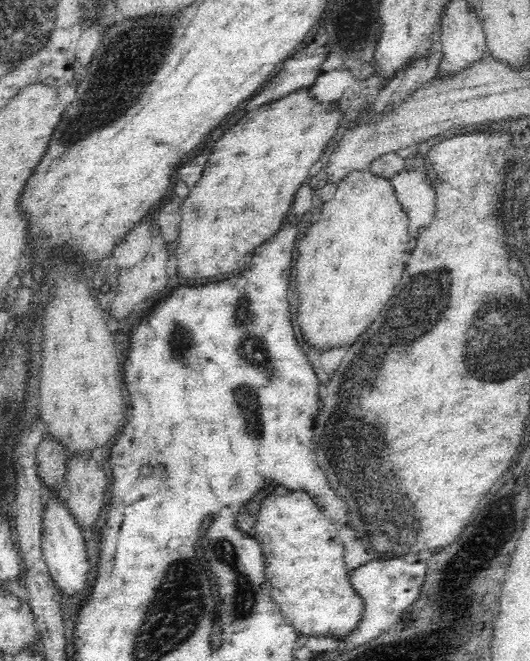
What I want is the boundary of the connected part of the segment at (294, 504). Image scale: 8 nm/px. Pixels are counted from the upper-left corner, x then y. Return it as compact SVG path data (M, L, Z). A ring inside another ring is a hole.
M302 491L284 496L270 494L270 498L264 500L262 510L258 512L256 538L260 538L264 548L266 578L274 588L278 588L278 592L272 592L272 598L284 606L282 614L290 618L290 624L302 636L329 637L333 641L350 637L362 620L365 602L348 580L350 568L344 562L344 544L340 540L338 526L320 512L310 495Z

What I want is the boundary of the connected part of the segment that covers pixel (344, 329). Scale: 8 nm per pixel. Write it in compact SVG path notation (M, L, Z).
M390 150L384 154L380 154L378 158L372 160L369 168L360 168L360 170L350 170L340 182L336 183L336 191L333 194L334 197L326 202L322 206L322 212L318 212L313 224L306 230L305 236L300 238L297 242L298 248L296 248L296 259L294 261L293 270L296 270L296 280L298 280L298 304L300 304L300 310L298 310L298 326L304 334L304 338L316 346L316 348L324 348L324 346L336 346L336 344L352 344L358 340L358 336L376 320L376 316L380 314L384 302L392 296L394 292L394 286L396 286L396 280L400 280L400 274L402 268L400 264L404 262L404 252L406 252L406 246L409 242L409 216L404 212L403 206L400 204L399 198L396 194L396 189L391 181L391 176L398 170L404 170L404 158L398 154L396 150Z

